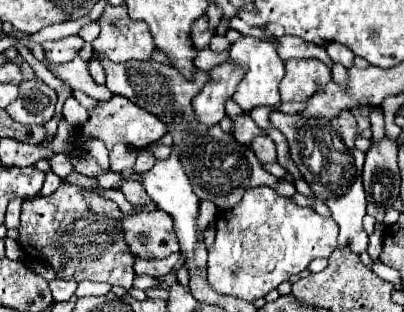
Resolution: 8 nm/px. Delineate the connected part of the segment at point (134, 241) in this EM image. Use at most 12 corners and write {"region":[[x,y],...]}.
{"region":[[164,211],[122,217],[124,241],[140,259],[178,251]]}

